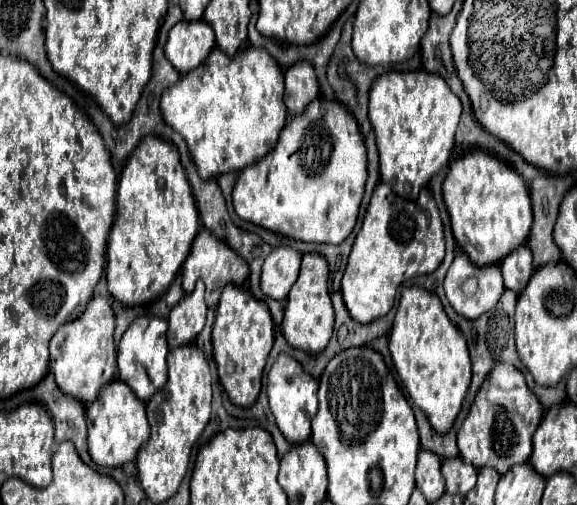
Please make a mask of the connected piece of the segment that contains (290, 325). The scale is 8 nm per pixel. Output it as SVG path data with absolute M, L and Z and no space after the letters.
M305 253L301 257L299 279L291 287L285 301L283 335L295 349L303 349L311 355L323 351L333 333L333 305L331 305L327 281L329 281L329 271L325 257L319 253Z

